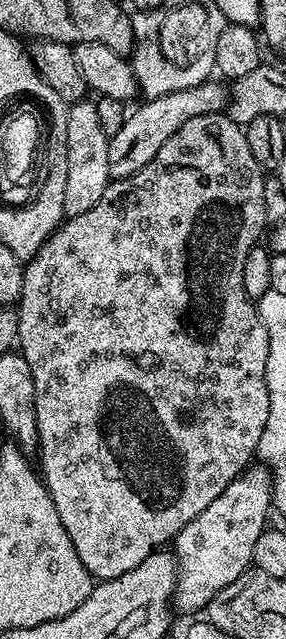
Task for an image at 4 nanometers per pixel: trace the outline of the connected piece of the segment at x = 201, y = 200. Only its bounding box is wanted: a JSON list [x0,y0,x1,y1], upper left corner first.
[16,112,270,580]

